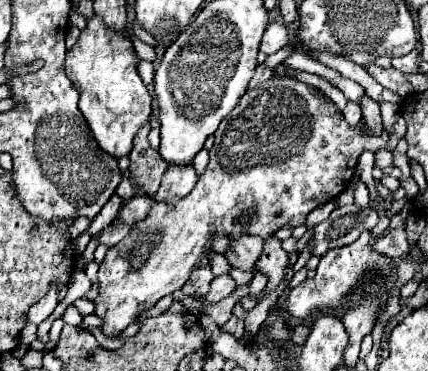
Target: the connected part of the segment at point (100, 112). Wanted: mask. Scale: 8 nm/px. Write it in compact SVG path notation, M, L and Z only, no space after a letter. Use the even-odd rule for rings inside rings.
M92 16L76 44L66 52L64 72L80 92L78 108L86 118L96 142L110 156L124 156L132 150L136 132L148 122L152 112L152 96L138 76L138 56L132 40L106 26L102 16Z

